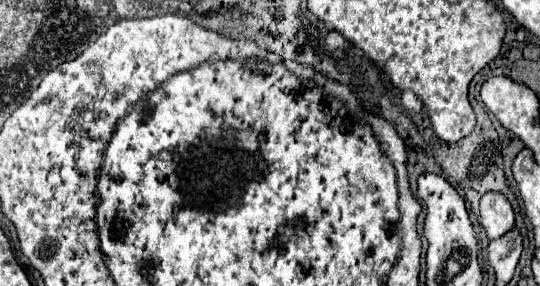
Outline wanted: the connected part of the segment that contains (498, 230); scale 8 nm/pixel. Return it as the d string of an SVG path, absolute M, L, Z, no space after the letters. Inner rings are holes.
M487 191L481 197L481 225L489 239L497 239L515 225L515 213L509 199L499 191Z

